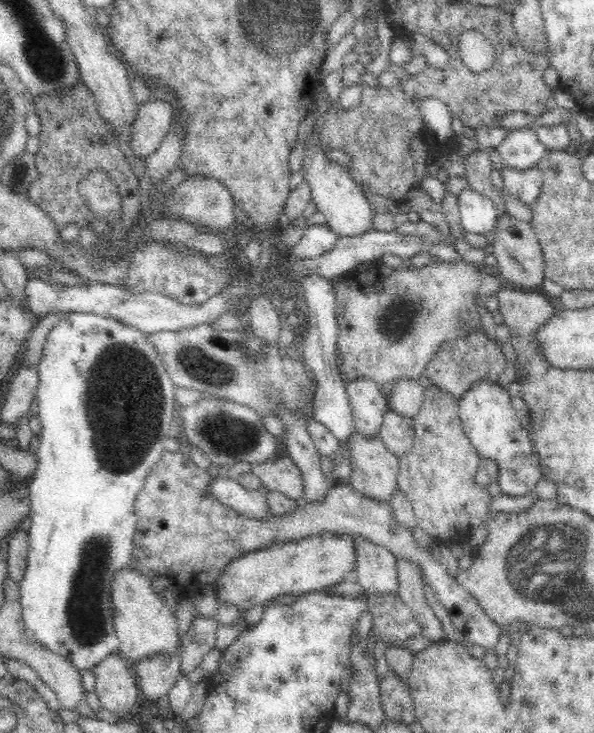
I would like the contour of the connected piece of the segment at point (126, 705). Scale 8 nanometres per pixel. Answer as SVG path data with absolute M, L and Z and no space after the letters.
M118 653L108 654L92 672L95 676L94 693L98 695L100 706L114 716L127 716L138 696L132 664Z

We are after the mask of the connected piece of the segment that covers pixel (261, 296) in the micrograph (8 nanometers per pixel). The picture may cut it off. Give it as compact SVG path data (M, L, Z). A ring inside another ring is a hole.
M256 292L250 298L248 308L255 334L264 344L275 345L280 336L281 322L269 297L263 292Z

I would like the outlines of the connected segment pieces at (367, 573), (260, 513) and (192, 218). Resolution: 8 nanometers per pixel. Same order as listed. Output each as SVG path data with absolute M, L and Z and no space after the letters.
M350 536L356 547L357 567L354 579L364 588L366 596L396 595L398 590L397 558L387 548L363 538Z
M214 477L207 486L207 492L224 506L248 518L267 519L276 515L271 512L264 493L244 488L237 479Z
M194 175L189 176L173 190L165 205L174 215L179 214L181 218L185 218L187 222L194 223L200 229L229 236L228 230L236 222L234 202L230 189L224 183L212 177Z

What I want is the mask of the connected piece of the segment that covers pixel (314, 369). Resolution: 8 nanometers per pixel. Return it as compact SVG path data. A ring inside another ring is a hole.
M320 274L304 275L300 284L306 298L308 330L306 338L299 338L299 348L304 366L315 379L316 390L313 394L312 416L338 440L346 441L355 432L354 420L352 419L351 407L347 397L346 380L341 377L337 359L337 343L339 338L339 325L336 319L336 298L331 280Z

